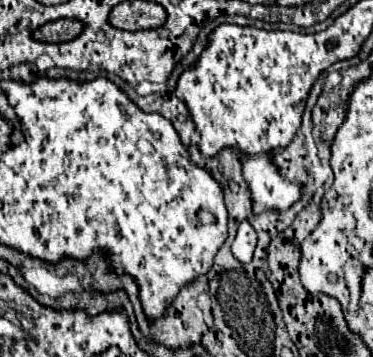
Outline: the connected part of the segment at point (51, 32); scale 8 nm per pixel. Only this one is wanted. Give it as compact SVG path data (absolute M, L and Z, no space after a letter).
M59 19L53 23L43 25L39 31L35 31L37 41L49 41L49 43L63 43L71 41L81 33L81 23L73 19Z

